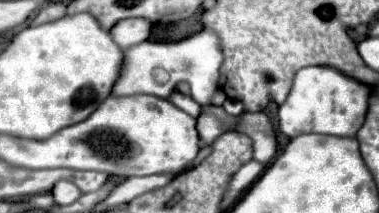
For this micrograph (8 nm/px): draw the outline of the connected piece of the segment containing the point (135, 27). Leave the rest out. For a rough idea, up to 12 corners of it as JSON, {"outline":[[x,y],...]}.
{"outline":[[127,18],[111,28],[121,50],[147,40],[151,22]]}

